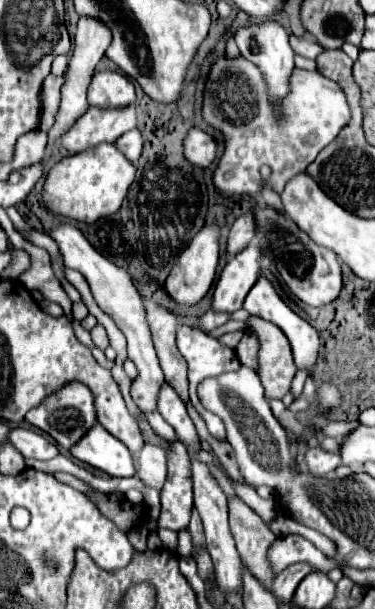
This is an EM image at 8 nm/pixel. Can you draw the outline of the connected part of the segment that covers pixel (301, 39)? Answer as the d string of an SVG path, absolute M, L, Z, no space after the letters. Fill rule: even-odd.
M290 34L290 46L296 50L296 54L300 54L304 58L310 58L310 60L314 60L320 52L324 52L324 48L316 40L312 40L308 36Z

